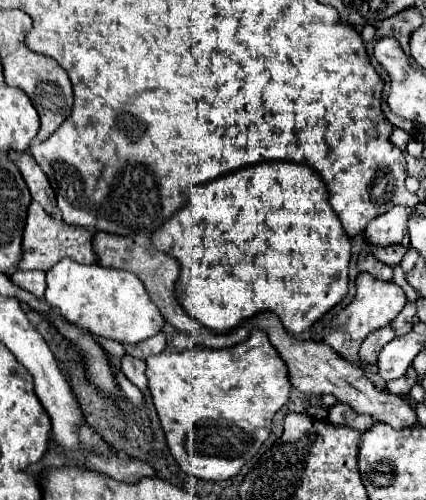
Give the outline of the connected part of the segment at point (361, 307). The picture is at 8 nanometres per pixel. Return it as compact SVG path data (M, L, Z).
M359 273L355 285L357 285L355 299L341 313L337 313L335 319L331 319L329 327L325 329L325 339L323 341L337 355L341 355L345 361L357 365L359 363L359 355L357 353L359 353L359 347L361 347L363 339L371 331L375 331L375 329L379 329L383 325L389 325L401 313L401 309L405 307L407 299L405 299L405 293L401 291L401 287L397 287L395 283L377 281L377 279L373 279L371 275L365 275L365 273Z

